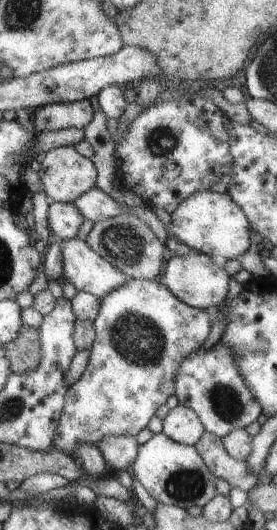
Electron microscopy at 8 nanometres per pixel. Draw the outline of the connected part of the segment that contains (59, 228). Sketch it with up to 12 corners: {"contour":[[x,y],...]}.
{"contour":[[52,201],[48,222],[57,238],[75,239],[84,216],[73,203]]}

